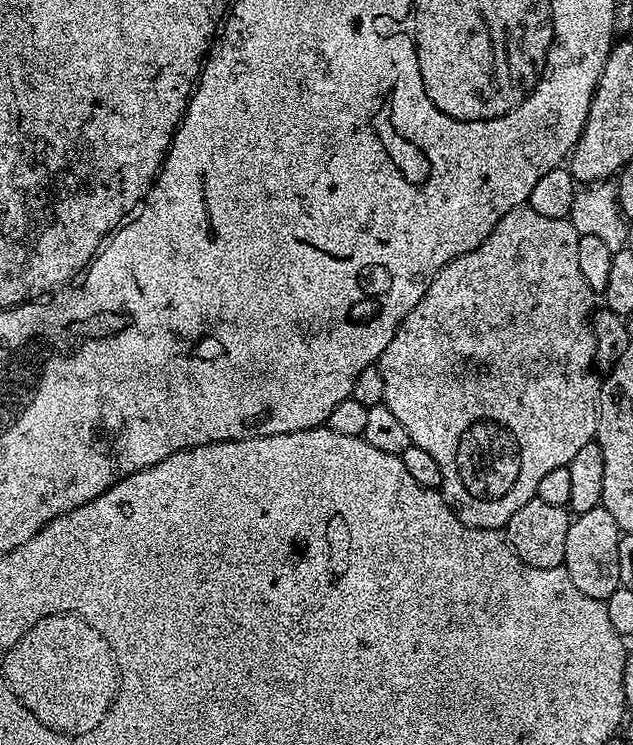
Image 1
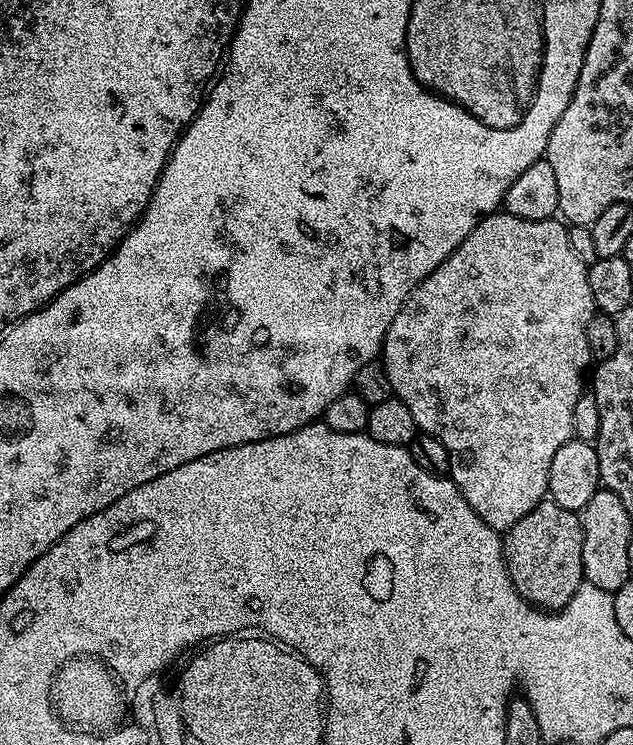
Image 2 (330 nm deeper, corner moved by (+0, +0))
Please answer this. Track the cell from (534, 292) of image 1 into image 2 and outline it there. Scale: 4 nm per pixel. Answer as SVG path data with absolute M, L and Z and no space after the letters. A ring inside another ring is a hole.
M496 210L491 216L480 220L478 226L470 230L468 237L425 280L405 295L402 310L398 310L394 322L390 322L382 349L382 363L386 378L390 378L393 397L401 400L406 410L410 410L417 429L423 435L438 438L438 442L446 446L446 454L450 458L448 476L458 486L460 496L466 498L468 511L473 512L485 528L507 530L514 526L514 522L518 522L518 518L522 518L522 514L530 514L530 510L534 510L534 506L538 506L548 496L550 462L554 462L554 454L558 454L558 449L573 439L574 406L586 391L586 377L593 363L590 346L586 342L586 326L590 326L590 318L595 312L588 265L570 247L568 228L556 218L523 220L503 210Z

